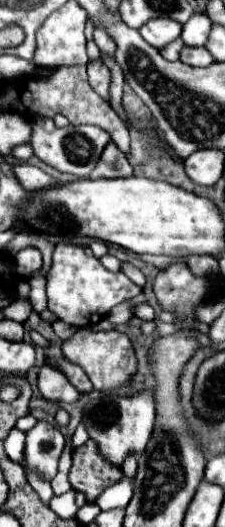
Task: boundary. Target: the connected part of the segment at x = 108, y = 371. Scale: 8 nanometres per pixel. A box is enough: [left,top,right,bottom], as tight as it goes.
[61,329,137,391]

